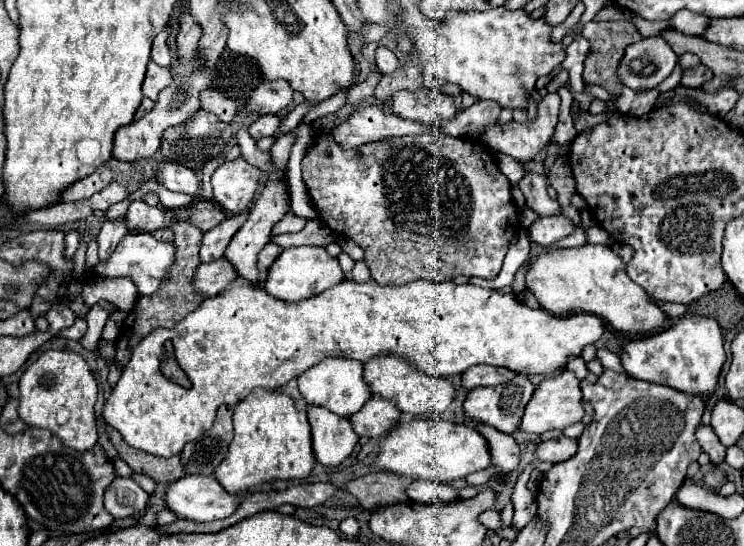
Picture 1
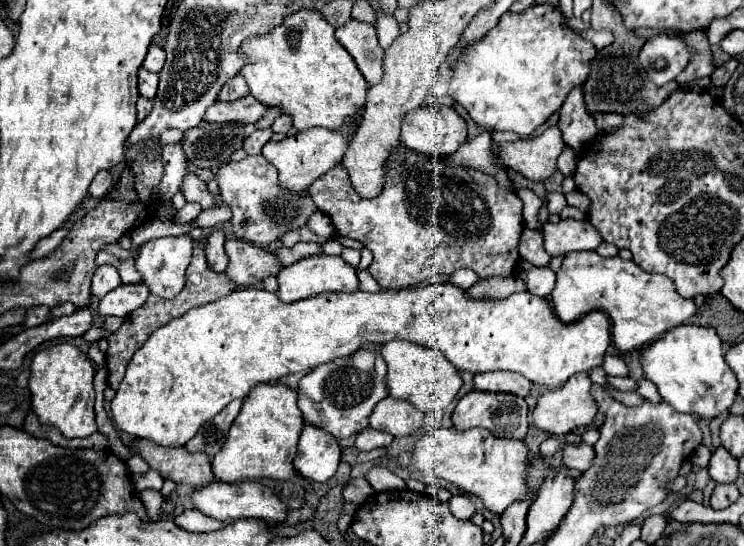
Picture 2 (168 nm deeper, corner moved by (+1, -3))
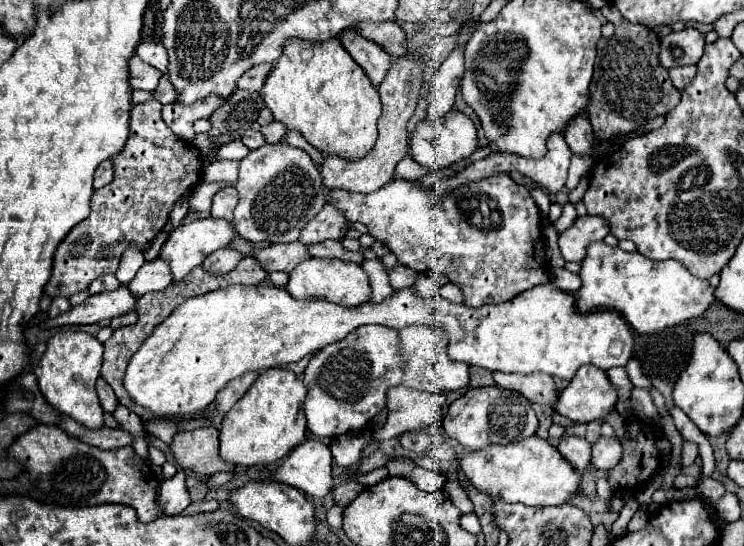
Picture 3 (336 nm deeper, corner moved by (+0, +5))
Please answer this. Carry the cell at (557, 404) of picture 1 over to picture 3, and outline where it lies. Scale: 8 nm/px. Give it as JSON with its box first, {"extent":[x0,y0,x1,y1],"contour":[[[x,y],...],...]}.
{"extent":[555,364,617,422],"contour":[[[593,364],[581,366],[565,390],[559,392],[555,412],[573,422],[599,420],[613,410],[617,392],[605,372]]]}

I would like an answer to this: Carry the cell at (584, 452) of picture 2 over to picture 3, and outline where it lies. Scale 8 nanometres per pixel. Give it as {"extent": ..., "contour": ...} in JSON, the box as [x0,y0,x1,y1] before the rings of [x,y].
{"extent":[591,436,621,470],"contour":[[[601,436],[595,444],[591,444],[591,464],[599,470],[609,470],[621,460],[621,444],[617,438]]]}

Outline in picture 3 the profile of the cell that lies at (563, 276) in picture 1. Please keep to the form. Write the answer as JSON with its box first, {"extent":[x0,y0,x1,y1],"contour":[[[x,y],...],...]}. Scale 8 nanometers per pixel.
{"extent":[577,242,715,334],"contour":[[[591,242],[579,264],[581,268],[577,276],[581,278],[581,288],[577,292],[577,310],[615,310],[625,316],[627,324],[637,334],[653,334],[667,326],[701,316],[713,302],[715,288],[711,288],[707,280],[693,276],[677,260],[653,262],[639,252],[625,252],[621,248],[611,248],[605,242]]]}

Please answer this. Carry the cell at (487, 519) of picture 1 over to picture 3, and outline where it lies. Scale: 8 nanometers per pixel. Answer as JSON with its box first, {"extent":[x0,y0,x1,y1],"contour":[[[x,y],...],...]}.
{"extent":[407,468,447,492],"contour":[[[415,468],[409,476],[407,476],[413,484],[417,484],[417,488],[427,490],[427,492],[437,492],[437,490],[445,490],[447,478],[439,472],[427,470],[427,468]]]}

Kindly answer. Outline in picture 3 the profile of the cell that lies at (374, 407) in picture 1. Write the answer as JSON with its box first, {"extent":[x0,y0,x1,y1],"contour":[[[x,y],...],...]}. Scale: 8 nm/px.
{"extent":[373,386,445,440],"contour":[[[405,386],[389,388],[385,402],[387,424],[381,430],[377,430],[373,438],[389,440],[405,432],[429,428],[441,416],[443,402],[445,402],[443,394],[433,396]]]}

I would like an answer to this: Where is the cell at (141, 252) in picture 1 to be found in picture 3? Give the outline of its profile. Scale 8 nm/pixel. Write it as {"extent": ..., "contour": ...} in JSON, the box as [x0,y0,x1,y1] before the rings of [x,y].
{"extent":[161,218,235,284],"contour":[[[199,218],[191,224],[181,224],[179,228],[175,228],[169,238],[165,240],[163,248],[161,248],[161,260],[169,264],[171,274],[173,274],[173,284],[179,284],[195,266],[203,264],[203,260],[225,246],[231,246],[231,240],[235,236],[235,228],[233,222],[225,222],[225,220],[217,220],[217,218]]]}

